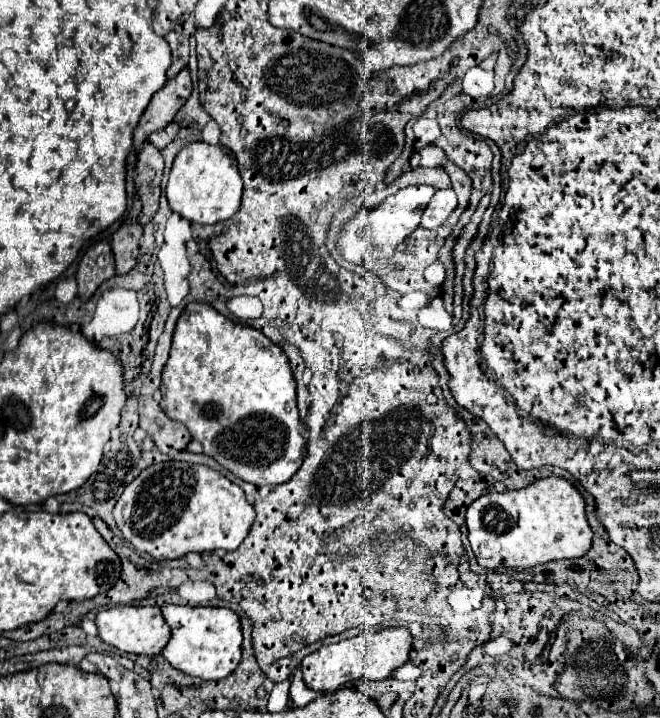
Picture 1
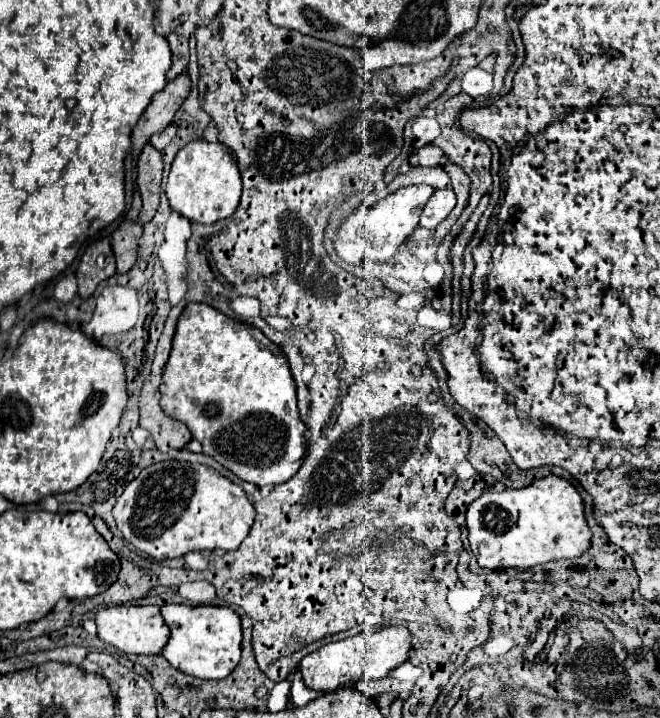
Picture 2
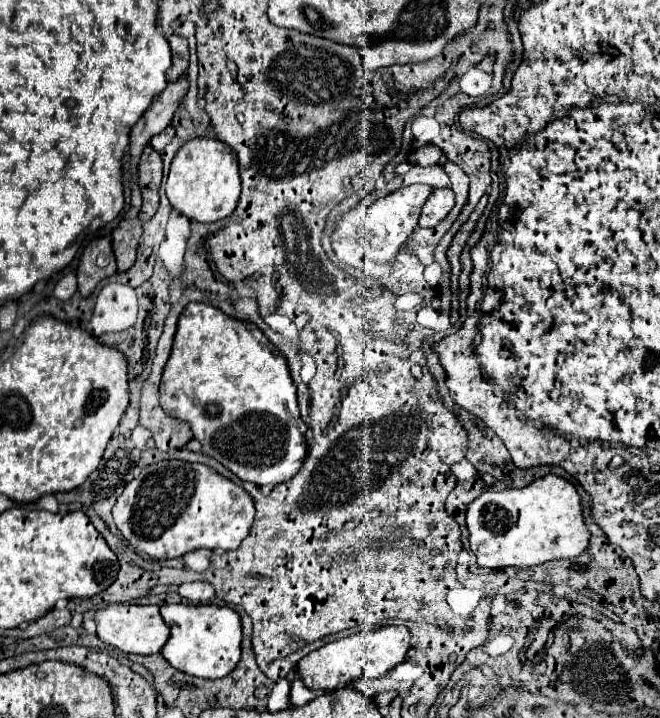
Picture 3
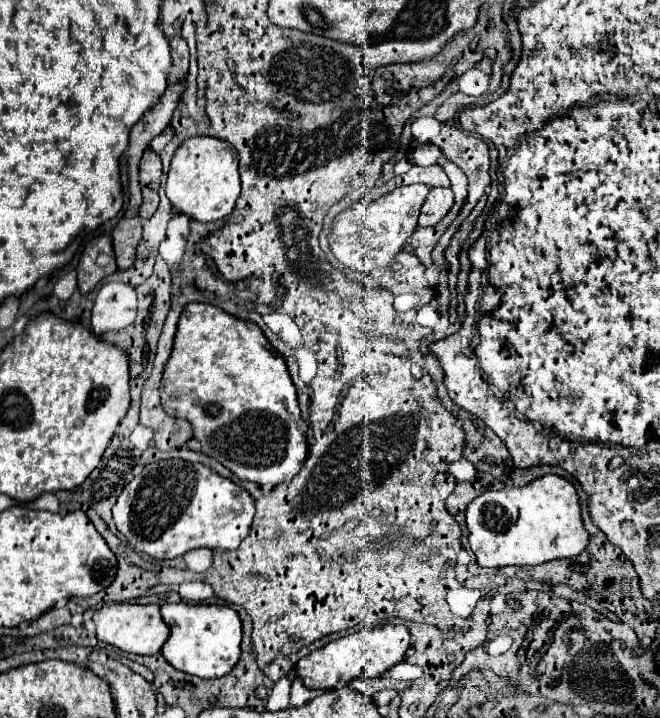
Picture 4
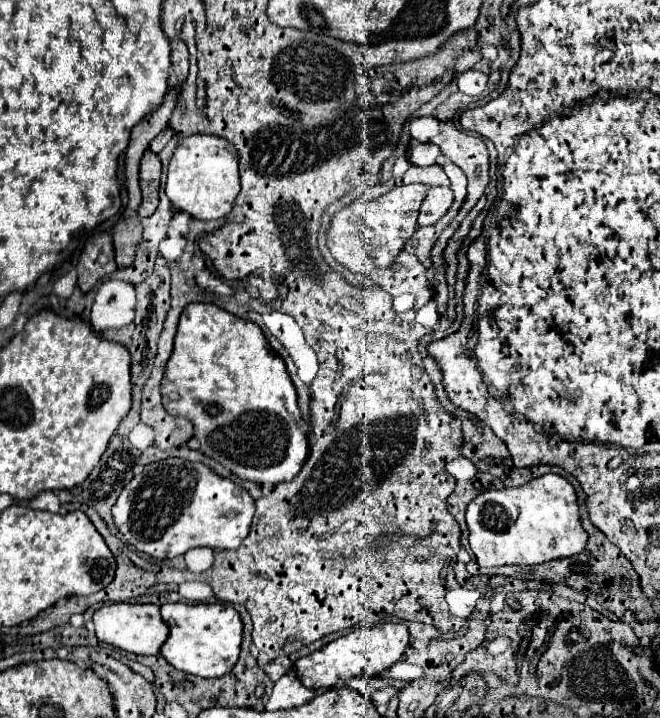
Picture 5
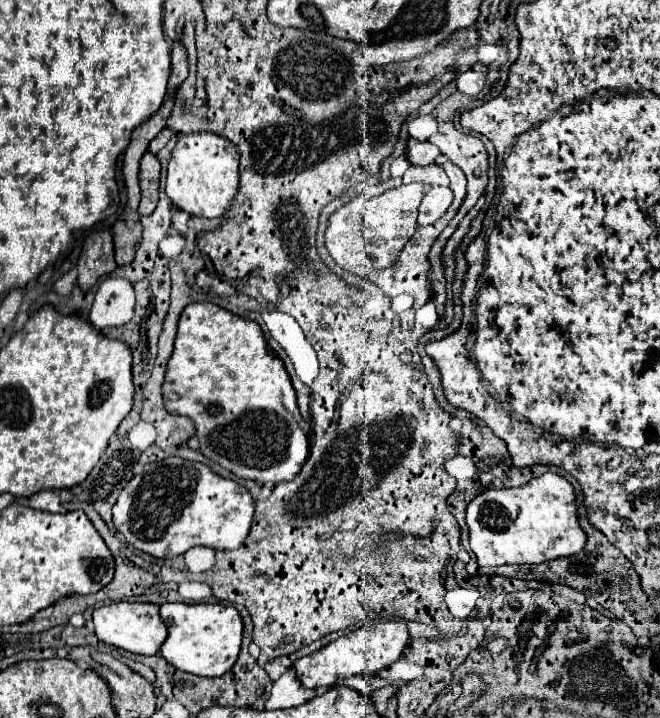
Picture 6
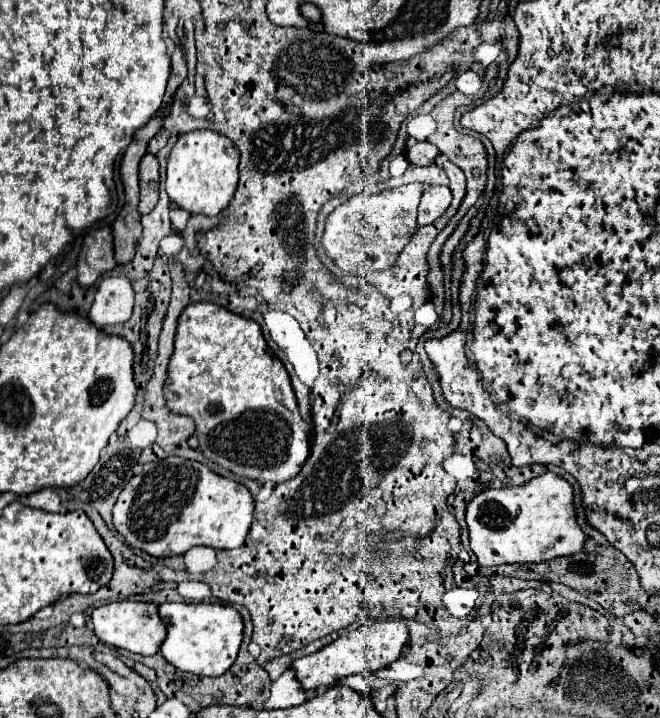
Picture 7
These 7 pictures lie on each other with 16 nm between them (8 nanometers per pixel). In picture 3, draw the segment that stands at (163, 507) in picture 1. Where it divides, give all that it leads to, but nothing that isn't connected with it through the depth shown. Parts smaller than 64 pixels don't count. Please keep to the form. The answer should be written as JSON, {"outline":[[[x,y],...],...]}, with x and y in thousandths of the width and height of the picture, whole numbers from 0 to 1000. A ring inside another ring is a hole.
{"outline":[[[252,641],[221,649],[170,708],[185,747],[236,780],[273,777],[291,766],[358,766],[385,727],[385,702],[367,677],[309,646]]]}

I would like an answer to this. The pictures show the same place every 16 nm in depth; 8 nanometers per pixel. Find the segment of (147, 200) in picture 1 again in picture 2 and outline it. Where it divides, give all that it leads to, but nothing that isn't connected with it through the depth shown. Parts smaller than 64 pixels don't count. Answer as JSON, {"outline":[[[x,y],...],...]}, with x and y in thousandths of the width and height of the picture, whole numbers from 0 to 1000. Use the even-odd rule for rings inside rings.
{"outline":[[[218,201],[218,212],[212,212],[209,231],[206,231],[206,242],[209,242],[206,262],[212,265],[212,273],[215,273],[215,295],[212,295],[215,312],[230,306],[230,301],[239,292],[245,234],[248,234],[245,214],[239,209],[227,206],[227,201]]]}

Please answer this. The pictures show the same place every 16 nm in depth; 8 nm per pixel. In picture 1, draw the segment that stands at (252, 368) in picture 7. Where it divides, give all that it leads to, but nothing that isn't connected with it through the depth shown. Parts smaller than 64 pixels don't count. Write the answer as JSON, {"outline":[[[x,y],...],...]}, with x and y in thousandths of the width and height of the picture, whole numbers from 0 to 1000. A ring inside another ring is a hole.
{"outline":[[[288,421],[279,435],[270,443],[267,460],[264,460],[264,474],[261,474],[261,485],[258,485],[258,499],[245,515],[245,560],[242,568],[267,588],[276,588],[294,613],[300,613],[309,621],[309,632],[324,638],[339,655],[352,657],[355,663],[361,663],[370,671],[379,671],[385,677],[400,677],[400,674],[427,674],[436,671],[455,652],[458,641],[461,641],[461,610],[455,607],[458,591],[452,582],[452,568],[448,568],[448,529],[436,504],[436,496],[427,490],[427,485],[421,485],[415,476],[409,476],[397,462],[379,457],[379,454],[367,454],[367,451],[355,451],[352,446],[345,446],[342,440],[336,440],[333,435],[327,435],[318,423],[303,423],[303,421]]]}

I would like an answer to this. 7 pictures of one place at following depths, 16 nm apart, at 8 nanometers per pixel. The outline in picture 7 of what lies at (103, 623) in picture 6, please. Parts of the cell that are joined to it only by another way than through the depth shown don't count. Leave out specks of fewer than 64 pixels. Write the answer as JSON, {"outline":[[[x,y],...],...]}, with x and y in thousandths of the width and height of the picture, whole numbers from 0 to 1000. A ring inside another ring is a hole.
{"outline":[[[170,838],[161,844],[152,844],[139,852],[139,869],[142,869],[142,883],[148,886],[152,894],[215,911],[215,914],[230,914],[239,908],[252,889],[252,872],[242,864],[239,844],[227,838]]]}

